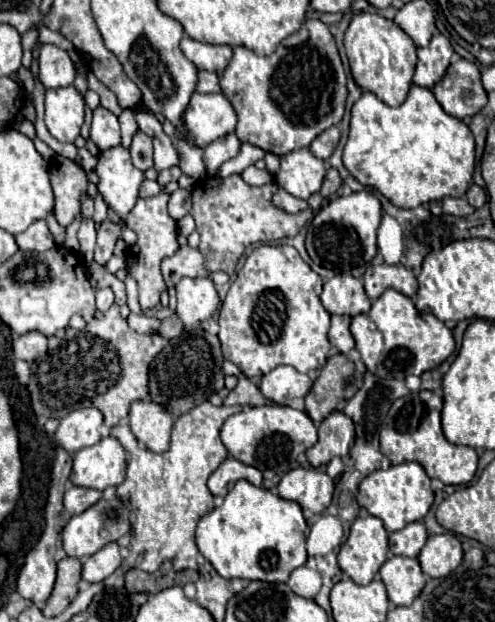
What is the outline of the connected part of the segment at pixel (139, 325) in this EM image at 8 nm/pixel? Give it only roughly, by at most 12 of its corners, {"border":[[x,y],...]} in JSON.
{"border":[[128,316],[128,326],[138,334],[156,334],[160,320],[152,316]]}

